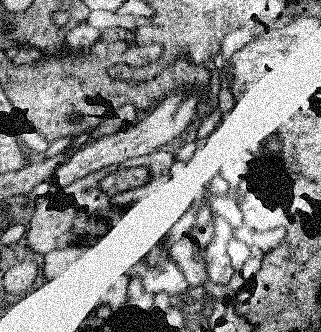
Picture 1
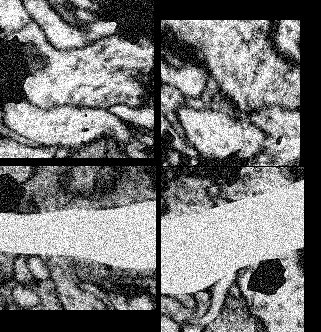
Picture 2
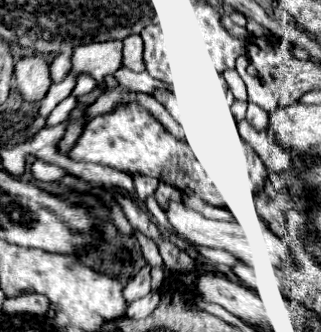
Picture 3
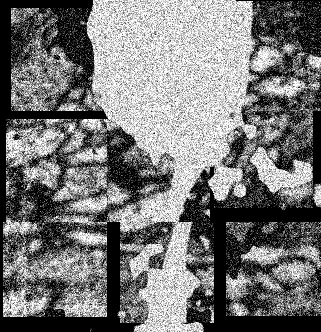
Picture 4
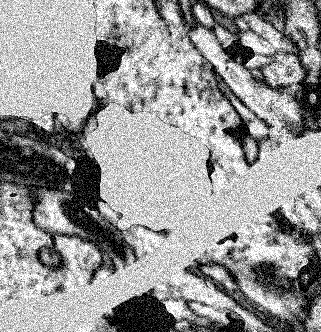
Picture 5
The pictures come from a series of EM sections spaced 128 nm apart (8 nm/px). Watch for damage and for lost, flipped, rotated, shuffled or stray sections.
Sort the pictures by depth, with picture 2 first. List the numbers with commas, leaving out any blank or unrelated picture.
2, 1, 4, 3, 5

